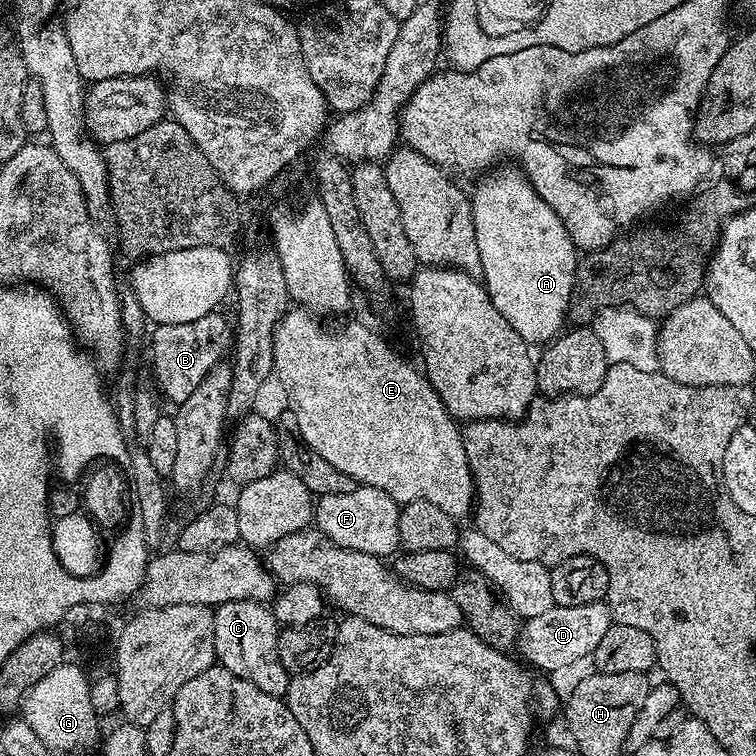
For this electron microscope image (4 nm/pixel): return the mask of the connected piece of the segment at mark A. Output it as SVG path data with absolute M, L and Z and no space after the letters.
M500 166L491 174L485 175L480 182L476 193L471 193L470 199L472 221L478 234L478 254L482 258L482 283L498 314L502 314L502 318L506 318L506 322L510 322L510 326L518 330L518 334L529 346L547 345L565 327L564 316L566 320L574 300L578 267L576 243L568 237L566 226L562 226L558 214L550 210L548 203L537 194L523 172L512 166Z

